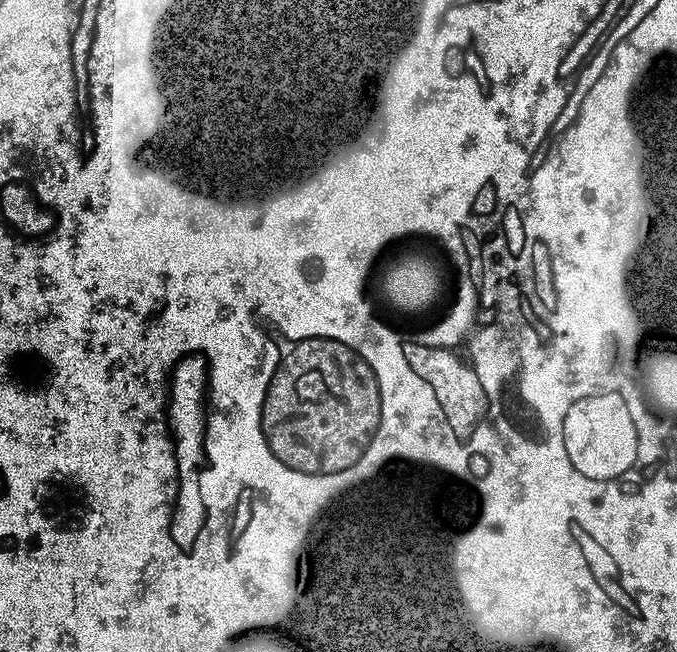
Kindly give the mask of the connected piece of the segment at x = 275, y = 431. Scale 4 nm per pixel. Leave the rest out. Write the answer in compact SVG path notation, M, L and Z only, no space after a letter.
M268 328L268 340L272 340L272 348L276 348L276 364L272 364L272 372L268 372L268 384L264 384L264 396L260 396L260 412L256 412L256 428L260 428L260 440L264 440L268 456L272 456L280 468L288 468L288 472L296 472L296 476L312 476L312 480L320 480L320 476L340 476L340 472L364 464L364 456L372 452L372 444L380 440L380 424L384 424L384 384L380 384L380 372L372 368L372 360L360 352L360 344L348 344L348 340L340 340L340 336L320 336L320 332L316 332L316 336L288 336L288 332L280 332L280 328Z

